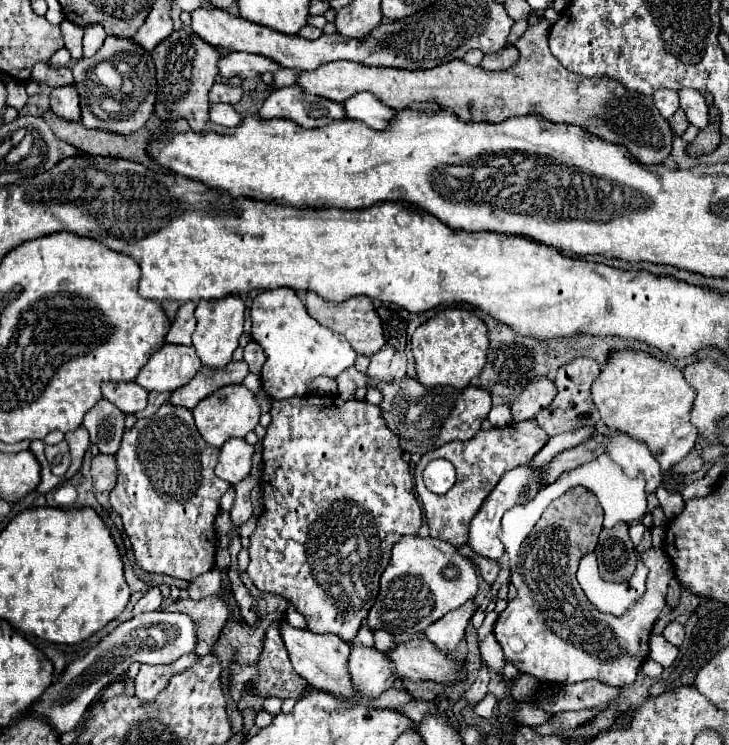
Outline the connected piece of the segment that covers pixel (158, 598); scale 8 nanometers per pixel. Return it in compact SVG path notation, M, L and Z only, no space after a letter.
M154 586L154 588L150 588L150 590L138 600L138 604L134 606L134 616L144 614L144 612L160 610L160 604L162 604L162 594L160 594L160 588Z

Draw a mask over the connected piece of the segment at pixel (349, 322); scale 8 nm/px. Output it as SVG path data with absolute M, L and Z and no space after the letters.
M306 292L306 298L304 298L304 304L308 308L308 314L318 320L322 326L334 330L334 332L342 332L346 336L346 340L350 342L350 346L358 352L358 354L364 354L364 356L372 356L374 352L378 352L382 346L384 346L384 334L382 334L382 322L372 306L372 300L366 298L366 296L358 296L358 298L350 298L346 302L330 302L330 300L324 300L320 298L318 294L314 292Z

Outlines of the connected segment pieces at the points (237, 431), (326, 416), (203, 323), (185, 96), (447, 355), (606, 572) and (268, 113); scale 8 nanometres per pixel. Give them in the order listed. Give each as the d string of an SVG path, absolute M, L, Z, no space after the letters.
M234 384L234 386L224 386L220 390L216 390L214 394L210 394L208 398L204 398L194 410L194 420L196 420L196 428L200 432L200 436L210 444L220 448L228 438L244 438L246 432L254 430L260 422L260 408L258 402L254 398L254 394L250 390L246 390L242 384Z
M308 394L306 398L288 398L288 400L274 400L272 402L272 422L266 428L266 436L262 440L262 456L264 456L264 472L262 472L262 496L264 496L264 510L258 518L258 526L250 536L250 564L248 564L248 576L256 584L256 588L272 594L284 596L288 602L294 604L294 608L306 618L308 630L318 634L336 634L342 640L350 642L362 620L368 616L368 610L372 608L376 594L378 594L378 580L384 572L384 568L390 562L392 546L402 538L404 534L418 534L418 528L422 526L422 510L414 494L414 480L410 474L408 462L402 458L402 448L398 442L398 436L390 432L390 428L384 422L380 406L374 406L366 400L342 400L340 396L316 396Z
M228 296L210 302L198 302L196 306L196 330L192 334L192 344L198 358L208 368L224 368L232 360L232 352L239 346L240 336L244 332L245 303L240 296Z
M176 30L166 40L162 40L154 50L152 58L156 64L158 96L156 96L156 116L160 120L186 118L194 132L200 132L208 122L208 92L218 76L218 60L222 52L206 44L200 36L188 30Z
M462 308L440 310L434 318L418 326L412 336L412 354L416 360L418 382L422 382L426 388L450 386L462 392L466 386L470 386L472 378L482 374L488 344L488 328L478 316Z
M628 524L604 528L596 546L600 576L610 582L626 582L636 572L636 548L628 536Z
M298 84L274 88L258 114L262 118L290 118L304 128L320 128L332 120L344 118L342 104L302 92Z

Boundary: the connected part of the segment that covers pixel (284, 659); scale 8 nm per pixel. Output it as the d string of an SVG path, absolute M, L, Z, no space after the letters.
M274 622L268 630L266 630L266 636L264 636L264 648L262 648L262 654L260 654L260 660L256 666L240 666L240 664L232 664L232 684L230 684L230 692L232 692L232 698L238 702L240 700L240 694L244 690L244 686L252 686L258 690L258 694L262 696L276 696L276 698L298 698L300 692L306 688L306 680L302 680L292 664L290 664L290 658L288 658L288 652L286 652L286 646L278 634L278 622Z

